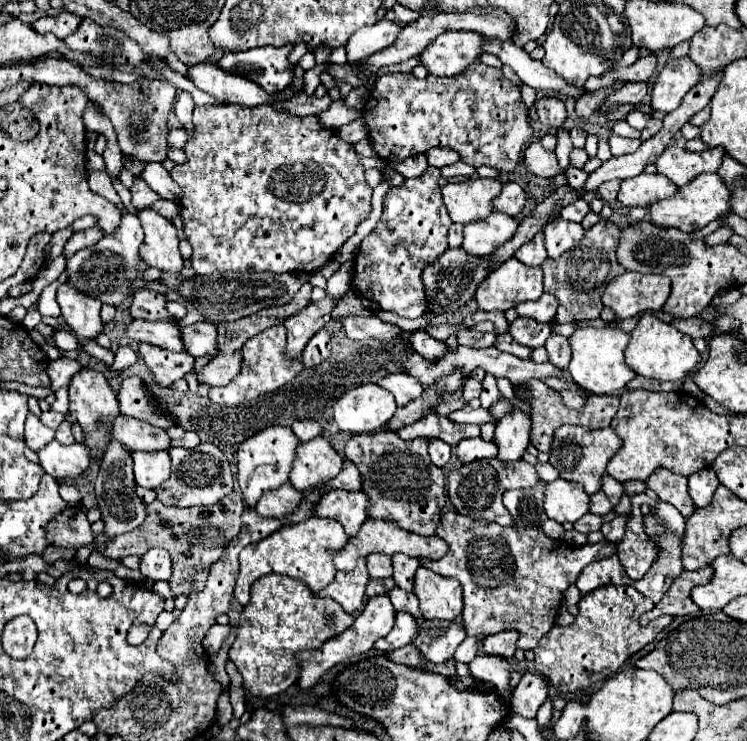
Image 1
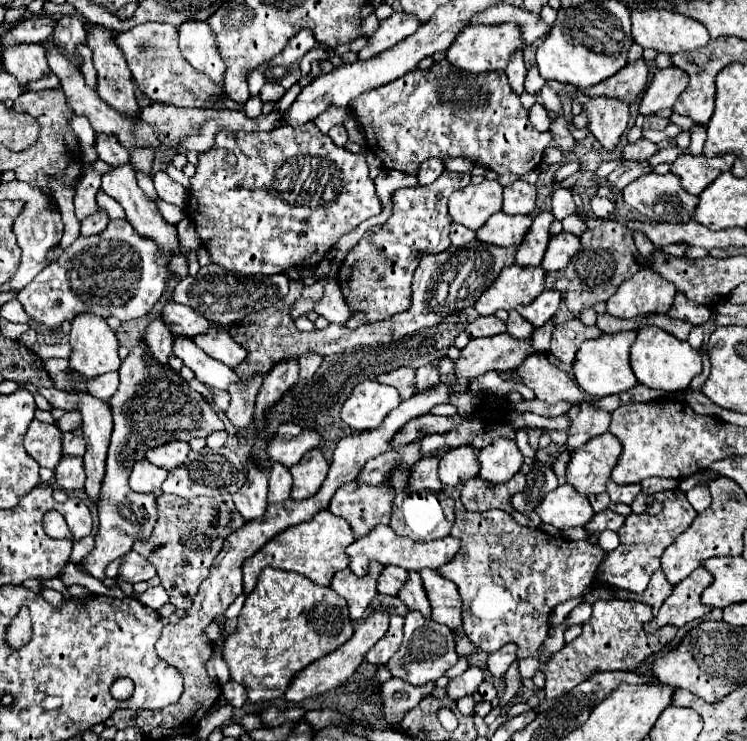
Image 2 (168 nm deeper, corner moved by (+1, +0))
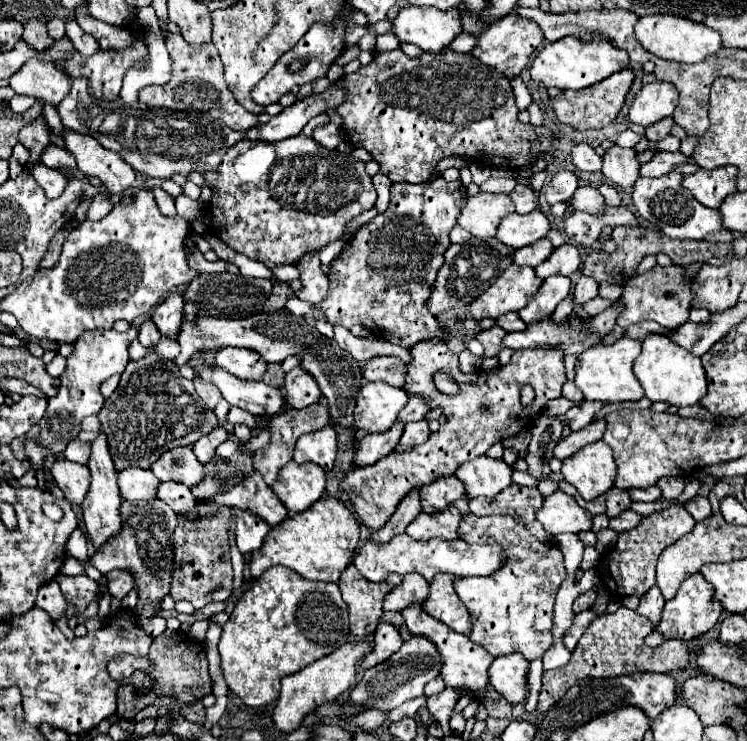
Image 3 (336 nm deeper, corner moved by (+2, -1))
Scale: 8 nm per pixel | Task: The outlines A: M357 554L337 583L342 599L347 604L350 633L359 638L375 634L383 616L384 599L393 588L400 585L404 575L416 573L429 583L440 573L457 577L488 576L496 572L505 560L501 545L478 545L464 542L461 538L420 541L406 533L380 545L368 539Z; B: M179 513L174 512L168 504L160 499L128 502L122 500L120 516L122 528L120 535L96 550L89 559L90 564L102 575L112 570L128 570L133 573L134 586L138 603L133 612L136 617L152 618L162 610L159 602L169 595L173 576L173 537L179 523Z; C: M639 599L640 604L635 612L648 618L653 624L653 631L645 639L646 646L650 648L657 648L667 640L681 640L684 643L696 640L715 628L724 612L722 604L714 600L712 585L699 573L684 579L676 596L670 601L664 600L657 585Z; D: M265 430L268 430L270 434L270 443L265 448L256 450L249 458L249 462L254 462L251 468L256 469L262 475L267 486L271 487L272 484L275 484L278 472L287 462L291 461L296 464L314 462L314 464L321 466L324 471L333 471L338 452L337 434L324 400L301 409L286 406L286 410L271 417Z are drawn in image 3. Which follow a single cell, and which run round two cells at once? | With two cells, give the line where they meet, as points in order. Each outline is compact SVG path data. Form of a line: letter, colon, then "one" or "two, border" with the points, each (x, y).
A: two, border (353, 563), (359, 572), (371, 581), (382, 581), (393, 572), (398, 573), (402, 577)
B: one
C: two, border (665, 601), (659, 623), (653, 627)
D: two, border (331, 424), (315, 431), (304, 433), (295, 442), (292, 453), (293, 460)

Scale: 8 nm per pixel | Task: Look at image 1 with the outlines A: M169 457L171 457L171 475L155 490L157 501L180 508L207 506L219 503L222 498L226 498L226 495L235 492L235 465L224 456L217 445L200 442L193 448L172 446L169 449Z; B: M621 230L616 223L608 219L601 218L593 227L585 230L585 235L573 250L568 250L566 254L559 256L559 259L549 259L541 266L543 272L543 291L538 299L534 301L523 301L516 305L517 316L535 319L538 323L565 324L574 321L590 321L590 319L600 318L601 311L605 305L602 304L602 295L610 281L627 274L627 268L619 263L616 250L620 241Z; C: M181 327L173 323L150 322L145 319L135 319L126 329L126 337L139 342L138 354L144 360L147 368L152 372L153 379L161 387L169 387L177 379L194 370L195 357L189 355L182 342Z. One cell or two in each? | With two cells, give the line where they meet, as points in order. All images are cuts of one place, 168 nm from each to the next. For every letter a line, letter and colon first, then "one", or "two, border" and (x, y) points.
A: one
B: two, border (545, 292), (551, 294), (558, 302), (554, 322)
C: two, border (139, 342), (152, 343), (162, 346), (167, 350), (186, 352)

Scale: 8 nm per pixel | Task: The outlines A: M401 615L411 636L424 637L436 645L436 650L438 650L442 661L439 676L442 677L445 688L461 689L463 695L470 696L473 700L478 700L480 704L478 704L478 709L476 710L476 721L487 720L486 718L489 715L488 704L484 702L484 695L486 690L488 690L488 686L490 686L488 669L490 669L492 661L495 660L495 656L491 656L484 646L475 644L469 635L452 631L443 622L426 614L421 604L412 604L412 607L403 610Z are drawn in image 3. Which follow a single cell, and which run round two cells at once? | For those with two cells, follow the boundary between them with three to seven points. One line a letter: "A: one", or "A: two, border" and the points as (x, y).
A: one

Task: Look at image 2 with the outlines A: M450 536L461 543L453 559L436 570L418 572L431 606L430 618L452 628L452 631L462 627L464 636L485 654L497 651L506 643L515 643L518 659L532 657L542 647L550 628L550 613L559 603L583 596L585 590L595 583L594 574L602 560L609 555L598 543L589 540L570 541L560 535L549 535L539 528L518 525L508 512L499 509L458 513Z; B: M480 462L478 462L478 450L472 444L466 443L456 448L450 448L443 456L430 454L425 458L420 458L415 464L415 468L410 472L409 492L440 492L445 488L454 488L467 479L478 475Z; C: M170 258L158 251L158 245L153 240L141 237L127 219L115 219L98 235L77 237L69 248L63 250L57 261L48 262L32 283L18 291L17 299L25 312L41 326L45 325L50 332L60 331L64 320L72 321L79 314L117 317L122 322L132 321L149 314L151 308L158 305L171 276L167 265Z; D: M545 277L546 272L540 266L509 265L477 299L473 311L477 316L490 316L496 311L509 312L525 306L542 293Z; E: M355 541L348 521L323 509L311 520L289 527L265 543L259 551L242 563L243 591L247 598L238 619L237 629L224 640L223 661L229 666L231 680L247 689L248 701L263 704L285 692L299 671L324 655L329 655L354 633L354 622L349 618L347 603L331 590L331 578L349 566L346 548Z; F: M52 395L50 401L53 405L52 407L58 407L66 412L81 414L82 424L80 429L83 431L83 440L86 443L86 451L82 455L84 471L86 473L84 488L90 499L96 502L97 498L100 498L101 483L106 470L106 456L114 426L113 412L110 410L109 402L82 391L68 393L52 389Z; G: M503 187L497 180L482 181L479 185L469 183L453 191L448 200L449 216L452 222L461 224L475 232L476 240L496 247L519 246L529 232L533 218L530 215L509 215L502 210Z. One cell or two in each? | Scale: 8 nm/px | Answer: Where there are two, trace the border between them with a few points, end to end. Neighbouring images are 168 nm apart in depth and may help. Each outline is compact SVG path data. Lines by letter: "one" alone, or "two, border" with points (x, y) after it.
A: two, border (435, 570), (448, 578), (456, 586), (461, 600), (462, 626)
B: two, border (440, 456), (437, 463), (437, 473), (443, 487)
C: one
D: one
E: two, border (329, 586), (318, 585), (298, 572), (267, 566), (258, 575), (256, 583), (248, 596)
F: one
G: two, border (501, 210), (495, 212), (479, 228), (473, 231)

